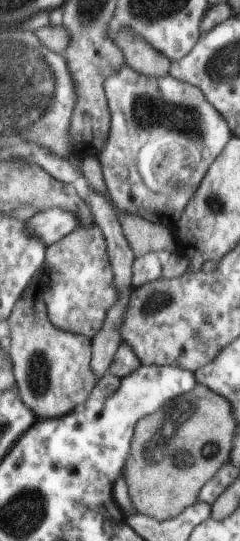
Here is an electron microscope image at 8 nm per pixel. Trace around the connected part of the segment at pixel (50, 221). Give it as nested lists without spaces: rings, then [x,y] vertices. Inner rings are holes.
[[[61,208],[39,211],[25,221],[25,226],[27,226],[29,236],[43,240],[46,249],[51,244],[59,242],[67,234],[80,228],[77,216],[73,212],[65,212]]]

